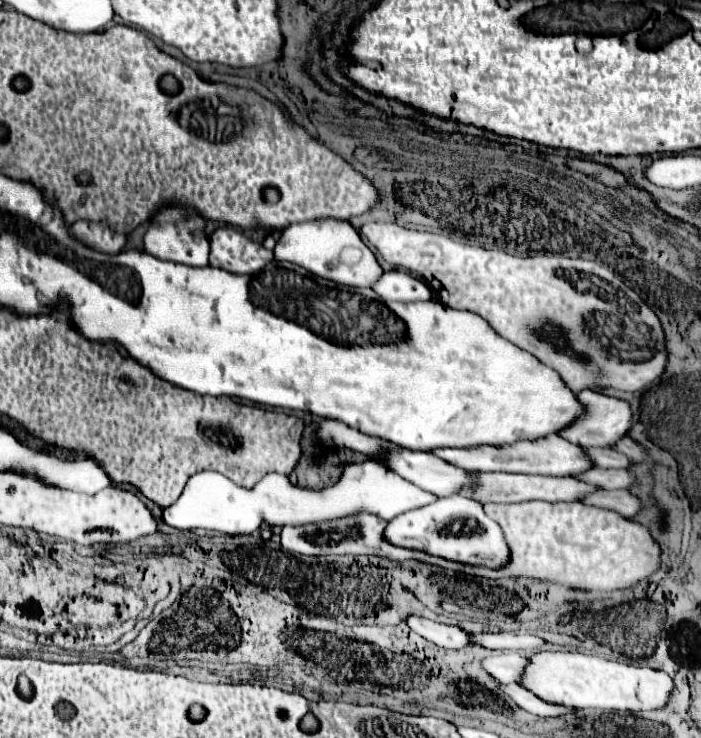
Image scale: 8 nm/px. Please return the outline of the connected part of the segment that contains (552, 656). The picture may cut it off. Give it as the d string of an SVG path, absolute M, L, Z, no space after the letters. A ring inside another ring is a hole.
M575 651L533 653L529 657L525 673L519 679L519 685L553 705L565 705L571 709L595 707L606 713L619 714L643 709L661 709L669 701L673 691L673 681L663 671L655 671L649 667L633 667Z

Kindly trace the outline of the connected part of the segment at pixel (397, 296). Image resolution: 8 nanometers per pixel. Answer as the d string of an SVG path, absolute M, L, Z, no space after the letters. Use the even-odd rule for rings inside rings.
M389 269L385 271L373 285L371 289L383 299L383 301L429 301L431 299L431 291L429 287L419 281L417 277L405 273L405 271L397 271L397 269Z

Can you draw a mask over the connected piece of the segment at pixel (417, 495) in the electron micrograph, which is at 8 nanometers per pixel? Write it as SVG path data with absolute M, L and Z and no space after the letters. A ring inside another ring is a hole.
M369 459L347 463L343 467L343 477L339 477L335 485L325 489L301 489L297 485L291 485L291 481L279 473L267 473L253 489L243 489L217 471L201 471L187 481L177 503L163 511L163 521L177 529L201 527L229 535L249 535L257 531L261 523L267 523L271 527L305 525L335 517L347 517L359 511L369 511L385 521L391 521L393 517L415 507L429 505L435 499L435 495L415 487L403 477L391 473L387 467Z

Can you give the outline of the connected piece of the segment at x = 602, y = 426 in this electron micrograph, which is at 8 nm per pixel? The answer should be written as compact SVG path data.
M581 391L577 393L577 399L581 401L581 407L585 409L583 417L573 421L573 425L569 425L569 429L561 429L559 437L567 437L567 441L573 441L575 445L581 447L611 447L613 443L617 443L617 439L621 439L633 423L633 415L631 415L631 407L627 401L615 399L615 397L605 397L597 391Z

